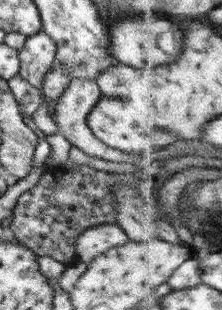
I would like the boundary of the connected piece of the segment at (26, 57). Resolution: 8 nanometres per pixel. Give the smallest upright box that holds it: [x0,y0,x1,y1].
[17,29,56,89]

